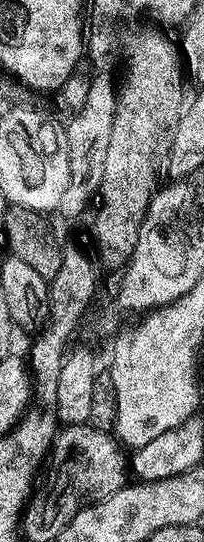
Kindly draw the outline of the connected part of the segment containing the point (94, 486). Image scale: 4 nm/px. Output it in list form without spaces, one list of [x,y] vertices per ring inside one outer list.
[[[91,424],[67,426],[58,434],[58,444],[50,451],[56,466],[56,482],[60,482],[60,522],[70,520],[84,506],[93,506],[120,489],[120,476],[126,470],[126,458],[120,455],[121,445],[111,433],[96,430]]]

